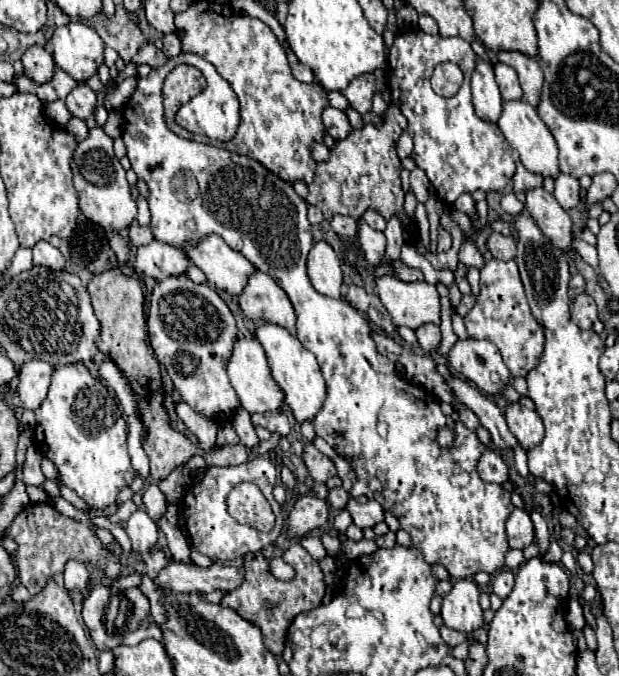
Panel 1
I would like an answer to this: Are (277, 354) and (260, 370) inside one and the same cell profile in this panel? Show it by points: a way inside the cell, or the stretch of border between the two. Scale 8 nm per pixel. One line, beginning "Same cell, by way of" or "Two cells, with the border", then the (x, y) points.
Two cells, with the border (254, 336), (266, 352), (268, 365), (274, 379), (285, 391), (285, 405)

